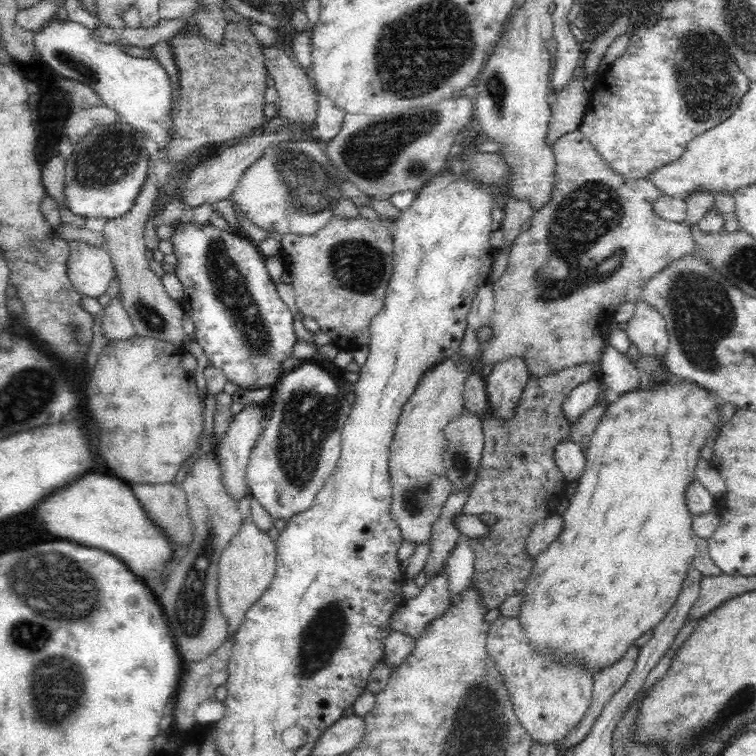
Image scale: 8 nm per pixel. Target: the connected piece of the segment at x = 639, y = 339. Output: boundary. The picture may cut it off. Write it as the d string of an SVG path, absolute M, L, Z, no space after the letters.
M638 300L627 324L628 339L643 355L665 355L669 347L667 326L659 312Z

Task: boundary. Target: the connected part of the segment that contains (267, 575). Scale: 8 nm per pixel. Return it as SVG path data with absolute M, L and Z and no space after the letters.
M251 517L246 518L238 534L224 548L219 560L217 601L220 612L228 623L228 638L240 628L247 610L262 596L275 577L276 568L275 542L260 530Z

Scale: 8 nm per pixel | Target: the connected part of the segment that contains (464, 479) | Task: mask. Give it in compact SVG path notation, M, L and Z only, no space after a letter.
M464 407L462 411L458 411L458 414L454 415L452 420L445 424L444 436L446 442L443 454L445 478L452 485L453 493L468 492L477 478L485 442L483 425L479 415Z

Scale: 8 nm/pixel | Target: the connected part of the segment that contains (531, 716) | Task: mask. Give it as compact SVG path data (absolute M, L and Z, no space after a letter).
M499 616L489 627L486 648L489 657L496 661L520 724L534 743L561 741L587 713L593 691L593 671L577 668L576 664L556 665L552 660L545 660L526 641L517 617Z

